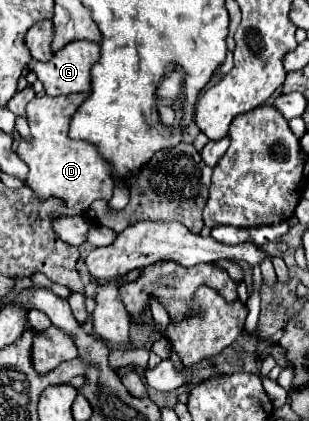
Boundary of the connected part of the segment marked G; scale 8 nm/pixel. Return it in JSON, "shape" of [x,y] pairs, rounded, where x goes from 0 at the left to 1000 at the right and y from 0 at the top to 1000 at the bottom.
{"shape":[[[233,97],[162,145],[117,145],[104,169],[142,197],[155,226],[227,226],[291,216],[291,164],[324,135],[324,107],[304,97]]]}

